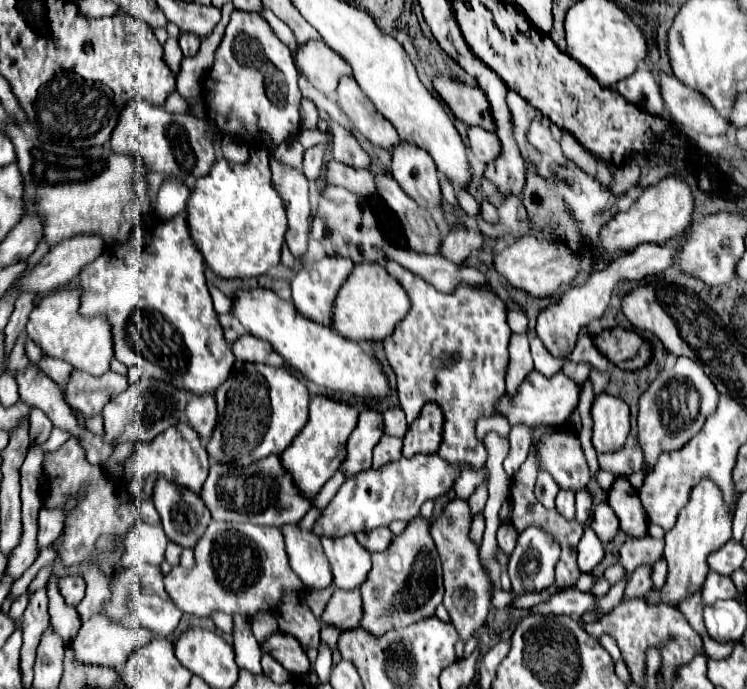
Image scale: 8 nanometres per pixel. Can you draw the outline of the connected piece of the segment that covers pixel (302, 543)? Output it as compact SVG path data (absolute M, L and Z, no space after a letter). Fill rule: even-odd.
M283 524L279 530L285 538L285 550L293 572L307 588L327 588L333 576L313 530L303 530L299 524Z

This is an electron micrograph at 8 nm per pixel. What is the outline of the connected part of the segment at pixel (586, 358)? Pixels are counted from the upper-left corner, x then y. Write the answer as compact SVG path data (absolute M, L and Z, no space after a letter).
M591 326L581 328L577 346L575 346L573 354L569 356L569 360L573 360L573 362L591 362L593 368L607 370L609 368L609 360L599 352L599 348L593 342L593 336L595 336L595 328L591 328Z

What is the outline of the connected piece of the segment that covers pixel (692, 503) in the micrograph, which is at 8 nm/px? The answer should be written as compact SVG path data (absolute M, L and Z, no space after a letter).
M703 478L697 488L693 488L693 496L689 498L689 504L679 512L677 524L673 530L665 534L665 554L667 560L667 580L663 588L653 588L645 600L649 604L667 604L677 608L681 600L697 594L701 590L701 584L705 582L705 576L709 572L707 556L709 552L717 552L727 540L731 540L731 514L725 508L720 488L709 480Z

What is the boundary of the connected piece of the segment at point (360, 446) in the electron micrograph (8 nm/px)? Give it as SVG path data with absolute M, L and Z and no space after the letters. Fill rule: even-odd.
M365 408L359 414L359 424L349 436L349 458L341 466L347 476L371 468L373 448L383 436L383 412L375 408Z

